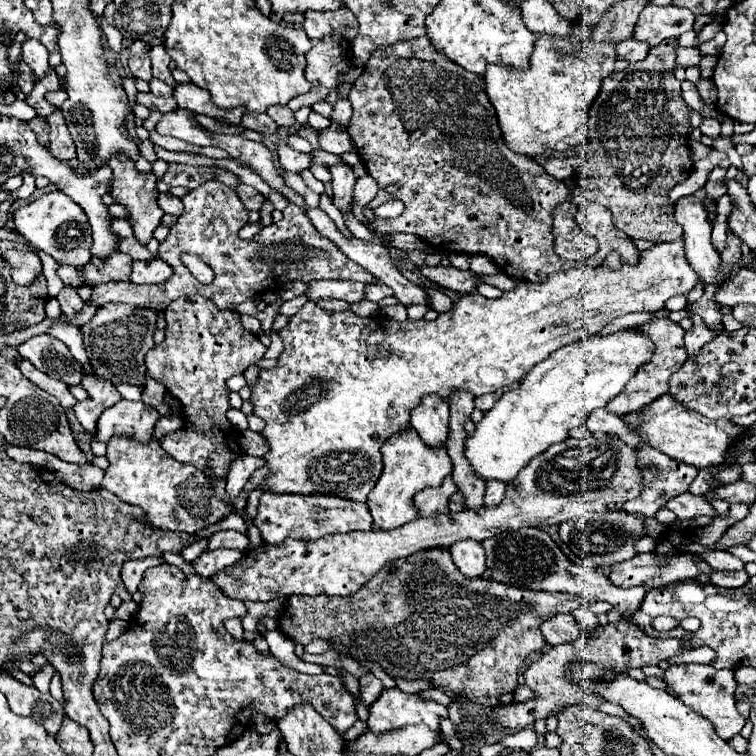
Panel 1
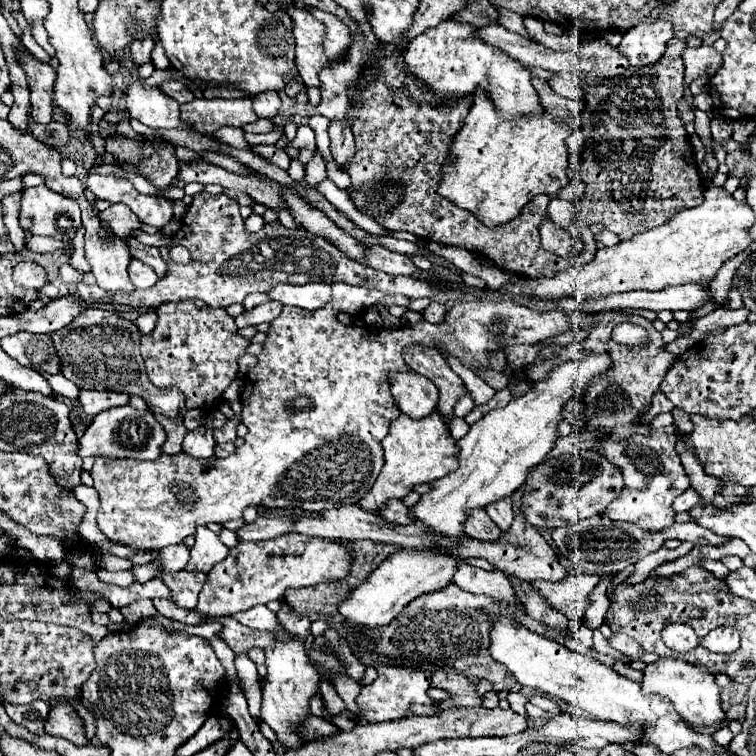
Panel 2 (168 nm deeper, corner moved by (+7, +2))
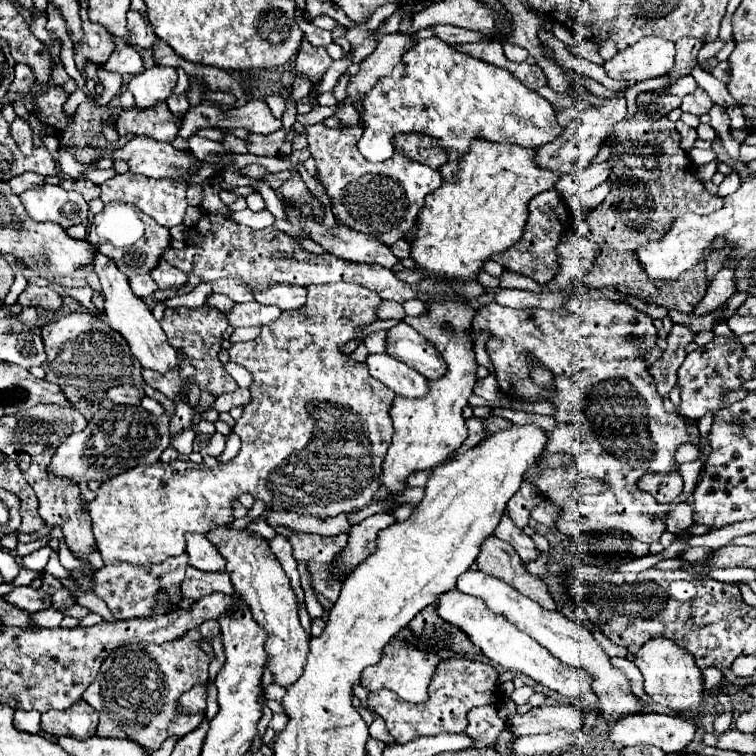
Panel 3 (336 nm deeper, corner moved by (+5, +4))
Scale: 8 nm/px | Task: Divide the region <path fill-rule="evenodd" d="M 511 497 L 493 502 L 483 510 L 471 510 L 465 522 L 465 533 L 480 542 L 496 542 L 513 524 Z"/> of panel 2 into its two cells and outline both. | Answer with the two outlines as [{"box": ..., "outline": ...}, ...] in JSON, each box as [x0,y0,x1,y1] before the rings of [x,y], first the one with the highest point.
[{"box":[485,497,513,532],"outline":[[[511,497],[503,498],[485,507],[486,514],[502,532],[508,532],[513,524],[513,506]]]},{"box":[465,510,502,542],"outline":[[[471,510],[465,522],[465,533],[480,542],[496,542],[502,535],[502,530],[483,510]]]}]

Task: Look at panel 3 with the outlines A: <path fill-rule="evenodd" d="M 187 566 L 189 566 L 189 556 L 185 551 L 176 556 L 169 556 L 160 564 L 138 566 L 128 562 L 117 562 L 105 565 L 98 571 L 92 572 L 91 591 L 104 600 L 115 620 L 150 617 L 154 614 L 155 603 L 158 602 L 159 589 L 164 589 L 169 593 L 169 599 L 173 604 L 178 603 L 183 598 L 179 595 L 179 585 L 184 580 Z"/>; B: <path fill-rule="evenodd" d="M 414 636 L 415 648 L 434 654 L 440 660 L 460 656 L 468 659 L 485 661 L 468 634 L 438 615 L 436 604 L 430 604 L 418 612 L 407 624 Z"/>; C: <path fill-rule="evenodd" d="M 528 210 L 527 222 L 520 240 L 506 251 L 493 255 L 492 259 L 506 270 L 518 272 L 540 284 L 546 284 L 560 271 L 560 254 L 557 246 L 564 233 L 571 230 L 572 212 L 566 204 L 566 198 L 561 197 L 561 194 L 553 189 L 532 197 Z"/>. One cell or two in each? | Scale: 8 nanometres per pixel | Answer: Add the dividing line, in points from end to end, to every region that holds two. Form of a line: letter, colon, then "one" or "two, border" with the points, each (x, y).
A: one
B: one
C: one

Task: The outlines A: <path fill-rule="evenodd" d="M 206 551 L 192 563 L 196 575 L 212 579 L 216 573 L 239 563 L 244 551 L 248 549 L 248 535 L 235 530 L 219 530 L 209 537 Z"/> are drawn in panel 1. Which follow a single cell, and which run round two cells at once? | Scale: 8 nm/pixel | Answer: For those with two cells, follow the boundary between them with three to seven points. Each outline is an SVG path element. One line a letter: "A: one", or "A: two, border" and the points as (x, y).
A: two, border (206, 551), (219, 547), (243, 551)

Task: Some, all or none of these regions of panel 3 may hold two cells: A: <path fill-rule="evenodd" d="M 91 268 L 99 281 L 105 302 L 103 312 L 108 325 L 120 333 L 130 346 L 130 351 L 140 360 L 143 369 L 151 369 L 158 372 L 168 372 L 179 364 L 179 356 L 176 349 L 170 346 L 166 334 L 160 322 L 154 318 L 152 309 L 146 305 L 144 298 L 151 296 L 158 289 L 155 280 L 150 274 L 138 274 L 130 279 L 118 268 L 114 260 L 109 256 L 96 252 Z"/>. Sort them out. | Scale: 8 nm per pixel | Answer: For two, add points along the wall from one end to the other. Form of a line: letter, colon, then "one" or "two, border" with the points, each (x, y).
A: two, border (129, 279), (129, 287), (143, 299)

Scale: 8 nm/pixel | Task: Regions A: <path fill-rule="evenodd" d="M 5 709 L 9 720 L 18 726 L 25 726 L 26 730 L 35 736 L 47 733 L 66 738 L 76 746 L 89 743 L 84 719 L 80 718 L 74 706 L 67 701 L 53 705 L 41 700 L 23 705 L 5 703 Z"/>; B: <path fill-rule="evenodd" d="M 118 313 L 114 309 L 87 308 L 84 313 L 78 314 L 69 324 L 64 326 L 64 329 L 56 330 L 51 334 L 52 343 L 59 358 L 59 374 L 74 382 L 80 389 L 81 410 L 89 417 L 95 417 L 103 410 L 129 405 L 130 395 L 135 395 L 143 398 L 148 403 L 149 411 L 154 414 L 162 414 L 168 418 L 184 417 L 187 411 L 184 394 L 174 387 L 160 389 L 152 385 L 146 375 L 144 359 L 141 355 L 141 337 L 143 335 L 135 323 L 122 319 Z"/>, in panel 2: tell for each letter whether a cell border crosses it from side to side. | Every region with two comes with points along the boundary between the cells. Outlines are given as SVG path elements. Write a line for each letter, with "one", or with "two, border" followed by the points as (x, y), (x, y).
A: two, border (51, 705), (43, 725), (47, 732)
B: two, border (80, 390), (111, 390), (124, 392), (129, 395)

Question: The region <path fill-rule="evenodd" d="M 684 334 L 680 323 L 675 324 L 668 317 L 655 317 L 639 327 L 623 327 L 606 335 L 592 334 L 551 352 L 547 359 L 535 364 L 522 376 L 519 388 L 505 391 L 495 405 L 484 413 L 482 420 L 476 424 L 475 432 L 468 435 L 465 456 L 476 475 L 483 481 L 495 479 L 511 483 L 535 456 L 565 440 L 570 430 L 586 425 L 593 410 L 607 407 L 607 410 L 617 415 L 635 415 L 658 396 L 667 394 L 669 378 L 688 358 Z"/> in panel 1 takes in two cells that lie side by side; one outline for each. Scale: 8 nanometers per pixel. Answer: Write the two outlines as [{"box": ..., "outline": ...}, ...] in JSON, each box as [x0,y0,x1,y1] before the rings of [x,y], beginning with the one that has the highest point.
[{"box":[607,317,688,415],"outline":[[[655,317],[651,322],[641,324],[639,329],[655,343],[654,355],[648,364],[644,364],[642,368],[639,368],[633,379],[625,385],[623,391],[607,403],[607,410],[617,415],[622,415],[622,413],[635,415],[638,411],[641,411],[643,406],[656,400],[658,396],[667,394],[670,382],[669,378],[681,368],[681,365],[688,358],[684,345],[685,330],[680,326],[680,323],[675,324],[668,317]]]},{"box":[465,327,655,483],"outline":[[[623,327],[606,335],[592,334],[551,352],[547,359],[535,364],[522,376],[519,388],[505,391],[495,405],[484,413],[482,420],[476,424],[475,432],[468,435],[465,456],[476,475],[483,481],[495,479],[511,483],[535,456],[565,440],[570,430],[586,425],[593,410],[607,407],[607,403],[623,391],[639,368],[649,363],[654,355],[654,346],[655,343],[639,327]]]}]

